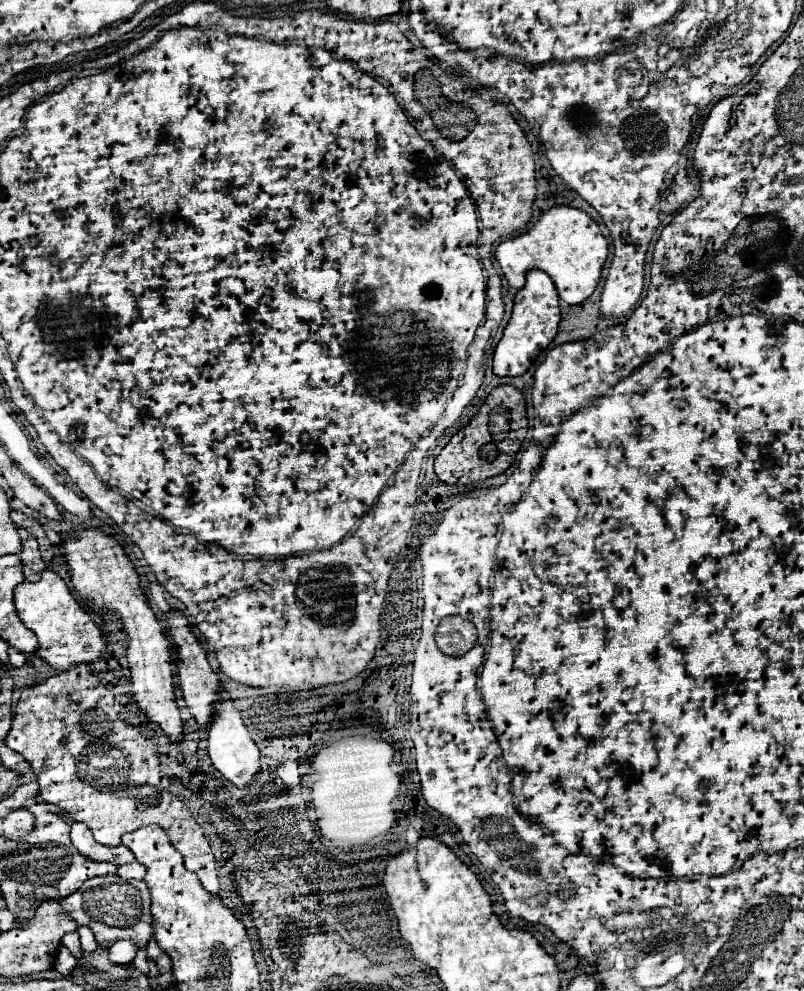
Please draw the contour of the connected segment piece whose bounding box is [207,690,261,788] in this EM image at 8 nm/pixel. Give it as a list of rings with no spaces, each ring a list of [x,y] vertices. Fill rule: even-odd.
[[[221,690],[219,696],[223,698],[221,702],[215,704],[215,716],[213,722],[209,726],[209,756],[215,764],[215,768],[229,780],[233,782],[237,788],[245,788],[249,784],[253,784],[255,776],[261,772],[261,752],[257,748],[257,744],[251,740],[249,730],[245,728],[239,710],[233,706],[233,700],[227,698],[227,692]]]

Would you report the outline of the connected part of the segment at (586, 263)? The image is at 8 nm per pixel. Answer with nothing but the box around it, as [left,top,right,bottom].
[495,206,609,304]

